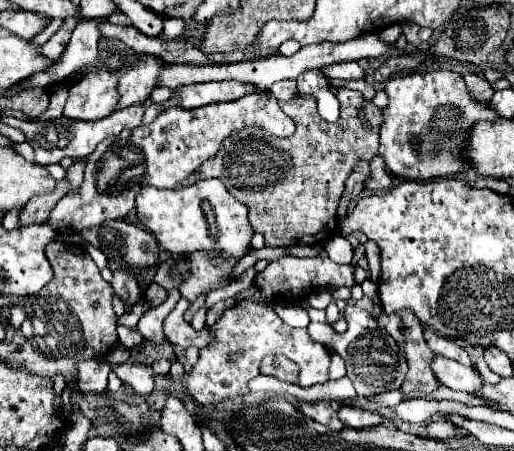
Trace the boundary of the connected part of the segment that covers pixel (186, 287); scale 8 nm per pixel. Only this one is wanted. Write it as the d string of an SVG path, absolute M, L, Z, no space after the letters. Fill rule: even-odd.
M193 252L191 274L179 286L181 296L193 302L201 292L211 292L215 288L225 286L227 282L221 282L221 278L233 270L235 262L237 260L223 260L223 264L213 264L213 256L209 256L207 252Z

